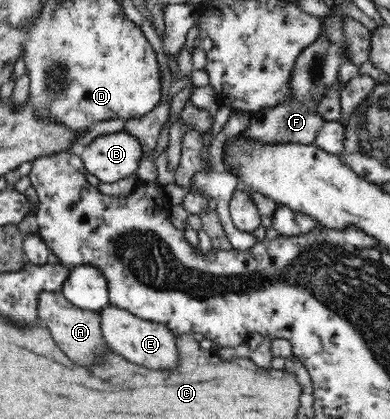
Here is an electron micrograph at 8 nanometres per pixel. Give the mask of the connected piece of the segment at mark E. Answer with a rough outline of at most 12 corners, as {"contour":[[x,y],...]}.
{"contour":[[112,305],[98,313],[105,342],[147,369],[179,365],[167,326]]}

